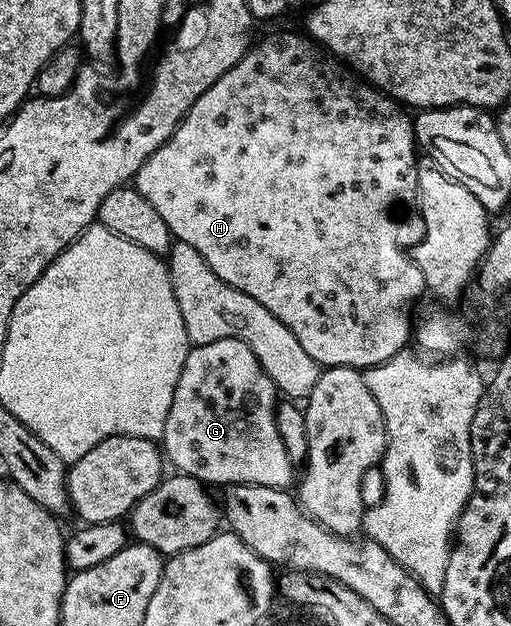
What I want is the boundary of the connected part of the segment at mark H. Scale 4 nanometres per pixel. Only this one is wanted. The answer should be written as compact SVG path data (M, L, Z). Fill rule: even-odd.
M299 32L299 33L300 33L300 34L298 34L298 33L274 33L274 34L272 34L272 35L271 35L271 37L266 37L266 38L264 38L264 39L263 39L263 41L262 41L262 42L260 42L260 43L259 43L259 45L258 45L258 42L257 42L257 43L254 43L254 44L251 44L251 46L250 46L250 48L249 48L249 49L247 49L247 51L246 51L246 53L245 53L245 55L244 55L244 56L242 56L242 57L241 57L241 59L240 59L240 60L239 60L239 61L237 61L237 62L236 62L236 63L235 63L235 64L234 64L234 66L232 66L232 67L231 67L231 69L230 69L230 70L229 70L229 71L228 71L228 72L226 72L226 73L225 73L225 74L224 74L224 75L220 75L220 79L216 79L216 83L212 83L212 87L208 87L208 91L204 91L204 95L200 95L200 99L196 99L196 103L192 103L192 107L191 107L191 108L190 108L190 110L189 110L189 111L188 111L188 112L187 112L187 113L186 113L186 117L185 117L185 119L183 119L183 120L182 120L182 122L180 122L180 124L179 124L179 125L178 125L178 126L177 126L177 127L176 127L176 131L175 131L175 132L174 132L174 133L173 133L173 134L172 134L172 136L170 136L170 138L169 138L169 139L168 139L168 140L166 140L166 142L165 142L165 143L163 143L163 144L162 144L162 146L160 146L160 147L159 147L159 149L157 149L157 150L156 150L156 151L152 151L152 155L148 155L148 159L147 159L147 160L146 160L146 162L145 162L145 163L144 163L144 164L143 164L143 165L142 165L142 166L141 166L141 167L140 167L140 171L139 171L139 172L138 172L138 174L136 174L136 175L135 175L135 176L134 176L134 180L133 180L133 182L132 182L132 185L133 185L133 188L135 188L135 189L137 189L137 191L138 191L138 193L139 193L139 194L140 194L140 195L144 195L144 199L148 199L148 203L152 203L152 207L156 207L156 211L157 211L157 212L158 212L158 213L159 213L159 214L160 214L160 219L164 219L164 223L168 223L168 227L169 227L169 228L170 228L170 235L171 235L171 238L174 238L174 239L177 239L177 240L180 240L180 241L183 241L183 242L184 242L184 243L192 243L192 247L196 247L196 251L200 251L200 255L204 255L204 259L205 259L205 260L206 260L206 262L207 262L207 263L208 263L208 267L212 267L212 271L216 271L216 275L217 275L217 276L218 276L218 277L219 277L219 278L220 278L220 279L224 279L224 283L228 283L228 284L229 284L229 285L231 285L231 286L232 286L232 287L236 287L236 288L237 288L237 289L239 289L239 290L240 290L240 291L244 291L244 295L252 295L252 299L256 299L256 303L264 303L264 307L268 307L268 311L272 311L272 315L276 315L276 319L280 319L280 323L284 323L284 324L285 324L285 325L286 325L286 326L287 326L287 327L288 327L288 331L292 331L292 335L296 335L296 339L300 339L300 347L304 347L304 351L308 351L308 355L312 355L312 359L316 359L316 360L317 360L317 361L318 361L318 364L319 364L319 365L321 365L321 366L323 366L323 367L329 367L329 366L332 366L332 365L346 365L346 366L347 366L347 367L349 367L349 369L356 369L356 370L359 370L359 371L365 371L365 370L367 370L367 369L370 369L370 368L372 368L372 366L373 366L373 365L379 365L379 364L380 364L380 363L384 363L384 362L385 362L385 361L387 361L387 360L388 360L388 359L392 359L392 355L396 355L396 354L397 354L397 353L401 353L401 352L403 352L403 350L405 350L405 349L406 349L406 348L407 348L407 346L409 346L409 345L410 345L410 344L411 344L411 341L412 341L412 317L411 317L411 321L410 321L410 304L412 304L412 303L413 303L413 301L414 301L414 300L416 300L416 299L417 299L417 297L418 297L418 296L420 296L420 295L421 295L421 293L424 293L424 290L425 290L425 289L426 289L426 284L425 284L425 283L424 283L424 275L423 275L423 274L422 274L422 272L421 272L421 271L420 271L420 267L416 267L416 263L415 263L415 262L414 262L414 261L412 261L412 260L411 260L411 259L410 259L410 254L409 254L409 252L408 252L408 251L409 251L409 250L411 250L411 249L413 249L413 248L414 248L414 245L415 245L415 244L416 244L416 243L420 243L420 239L421 239L421 238L422 238L422 237L423 237L423 236L424 236L424 219L423 219L423 218L422 218L422 212L420 212L420 210L418 210L418 188L417 188L417 187L416 187L416 175L417 175L417 174L418 174L418 158L419 158L419 156L420 156L420 153L419 153L419 150L418 150L418 149L417 149L417 148L416 148L416 142L415 142L415 140L414 140L414 123L413 123L413 120L412 120L412 117L411 117L411 114L409 114L409 115L408 115L408 114L406 114L406 113L409 113L409 112L407 112L407 110L406 110L406 109L405 109L405 108L403 108L403 106L402 106L402 105L401 105L401 104L399 104L399 102L397 102L397 101L395 101L395 100L394 100L394 98L393 98L393 97L388 97L388 96L386 96L386 94L385 94L385 93L383 93L383 92L382 92L382 90L381 90L381 89L379 89L379 88L377 88L377 87L375 87L375 86L373 86L373 85L371 85L371 84L369 84L369 83L367 83L367 82L365 82L365 81L363 81L363 80L362 80L362 78L361 78L361 77L359 77L359 76L358 76L358 74L357 74L357 73L355 73L355 72L354 72L354 70L353 70L353 69L351 69L351 68L349 68L349 67L347 67L347 66L346 66L346 65L345 65L345 64L343 64L343 62L341 62L341 61L339 61L339 60L338 60L338 58L337 58L337 57L335 57L335 56L334 56L334 54L332 54L332 53L327 53L327 52L326 52L326 50L325 50L325 49L323 49L323 48L322 48L322 46L321 46L321 45L319 45L319 44L318 44L318 42L317 42L317 41L315 41L315 40L313 40L313 39L311 39L311 38L310 38L310 37L309 37L309 36L306 36L306 35L303 35L303 34L302 34L302 33L301 33L301 32Z

